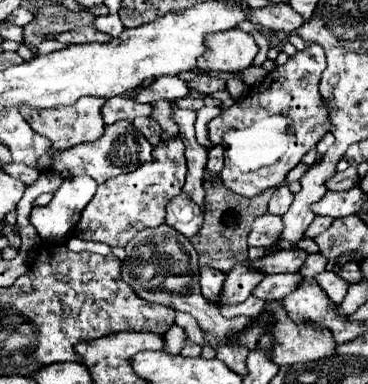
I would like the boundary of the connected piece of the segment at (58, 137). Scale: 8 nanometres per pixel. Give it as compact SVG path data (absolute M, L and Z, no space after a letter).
M85 96L85 98L77 100L75 106L61 106L61 108L51 108L51 110L37 110L37 108L27 108L27 106L21 108L21 114L27 120L27 124L35 132L39 132L41 136L45 136L49 140L49 144L51 144L49 152L41 156L37 162L37 170L39 172L49 170L49 164L53 164L51 156L55 152L63 152L65 148L97 140L103 134L103 126L105 126L103 120L101 120L101 106L103 104L105 104L105 100L101 100L101 98L89 98L89 96Z

